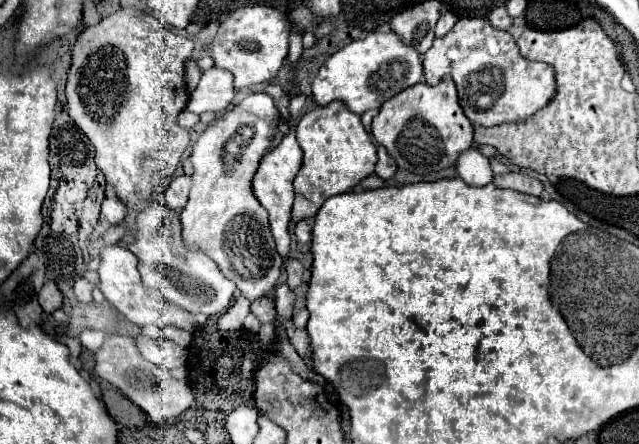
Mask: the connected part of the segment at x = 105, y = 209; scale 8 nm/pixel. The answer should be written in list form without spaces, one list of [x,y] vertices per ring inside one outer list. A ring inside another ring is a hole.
[[[118,198],[118,202],[114,200],[104,200],[102,204],[102,220],[110,222],[110,224],[118,224],[122,222],[126,216],[126,204]]]

